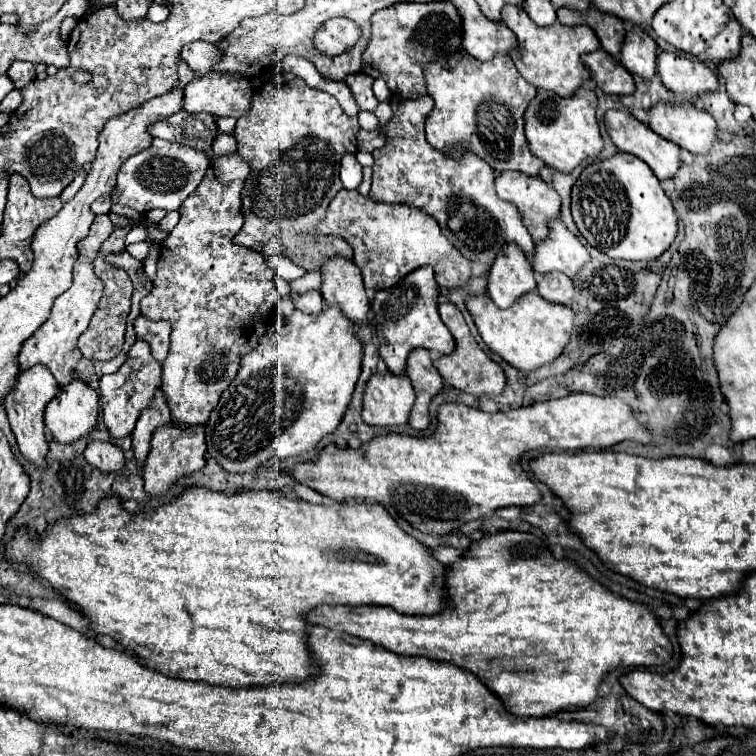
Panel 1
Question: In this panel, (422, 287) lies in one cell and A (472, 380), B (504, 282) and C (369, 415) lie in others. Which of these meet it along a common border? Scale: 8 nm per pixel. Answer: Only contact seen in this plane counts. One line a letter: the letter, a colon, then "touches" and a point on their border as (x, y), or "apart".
A: touches (449, 331)
B: apart
C: touches (396, 375)

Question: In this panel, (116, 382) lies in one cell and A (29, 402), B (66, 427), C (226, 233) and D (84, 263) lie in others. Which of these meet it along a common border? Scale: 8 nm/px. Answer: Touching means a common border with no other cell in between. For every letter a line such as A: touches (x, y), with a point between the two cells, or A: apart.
A: apart
B: touches (98, 403)
C: touches (160, 376)
D: touches (121, 364)

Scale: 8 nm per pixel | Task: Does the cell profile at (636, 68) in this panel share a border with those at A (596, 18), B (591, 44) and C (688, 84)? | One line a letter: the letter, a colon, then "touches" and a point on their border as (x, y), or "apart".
A: touches (623, 42)
B: apart
C: touches (656, 63)

